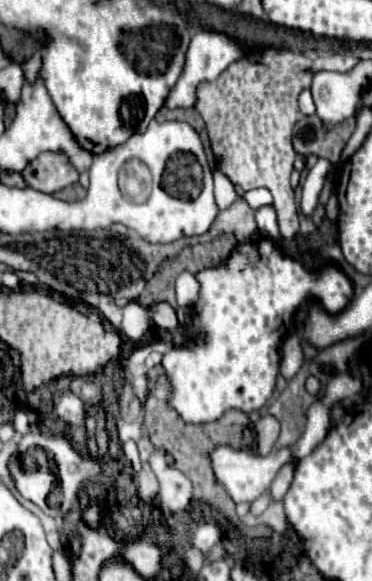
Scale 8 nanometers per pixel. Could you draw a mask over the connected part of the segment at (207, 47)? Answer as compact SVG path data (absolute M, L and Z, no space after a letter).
M201 32L201 34L195 34L193 40L191 40L191 46L187 50L187 56L185 56L187 58L185 70L183 70L177 86L167 96L165 106L169 110L175 110L175 108L193 108L197 86L201 82L215 80L231 62L235 62L241 56L243 56L243 50L229 36L225 36L225 34L219 34L219 32Z

